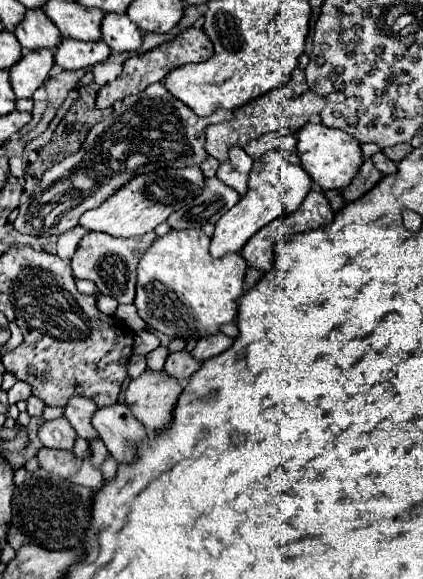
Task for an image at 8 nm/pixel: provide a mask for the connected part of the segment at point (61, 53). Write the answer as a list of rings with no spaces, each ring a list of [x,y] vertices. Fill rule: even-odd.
[[[64,40],[54,50],[56,64],[64,70],[80,70],[104,62],[110,56],[108,44],[100,42],[78,42],[78,40]]]

